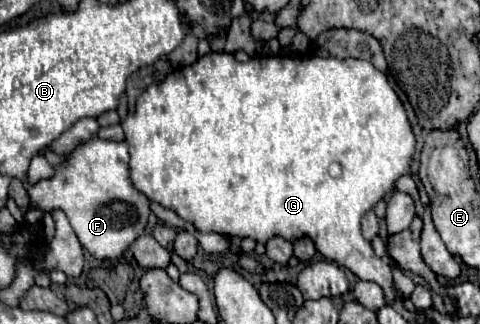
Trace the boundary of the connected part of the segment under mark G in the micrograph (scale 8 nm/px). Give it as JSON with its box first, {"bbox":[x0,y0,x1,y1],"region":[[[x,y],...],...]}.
{"bbox":[122,53,414,305],"region":[[[214,53],[204,55],[198,61],[194,61],[188,67],[182,67],[182,71],[170,73],[162,83],[150,85],[136,101],[136,111],[128,115],[122,123],[122,129],[126,133],[126,141],[130,145],[130,179],[148,199],[160,203],[166,209],[172,209],[178,213],[184,221],[192,223],[198,231],[214,231],[220,235],[230,237],[252,237],[258,243],[266,243],[270,237],[280,235],[288,237],[288,241],[296,241],[302,235],[308,235],[316,249],[326,257],[336,261],[338,265],[348,267],[354,275],[366,281],[374,281],[382,285],[386,293],[388,305],[392,305],[394,297],[398,295],[392,279],[392,271],[386,263],[382,263],[380,257],[372,251],[370,241],[362,237],[360,231],[360,219],[362,215],[372,209],[390,189],[394,189],[394,183],[400,175],[410,171],[412,155],[414,155],[414,133],[408,123],[406,111],[396,97],[394,89],[390,87],[384,73],[380,73],[372,63],[360,61],[360,59],[322,59],[322,57],[252,57],[246,63],[236,61],[230,53]]]}

